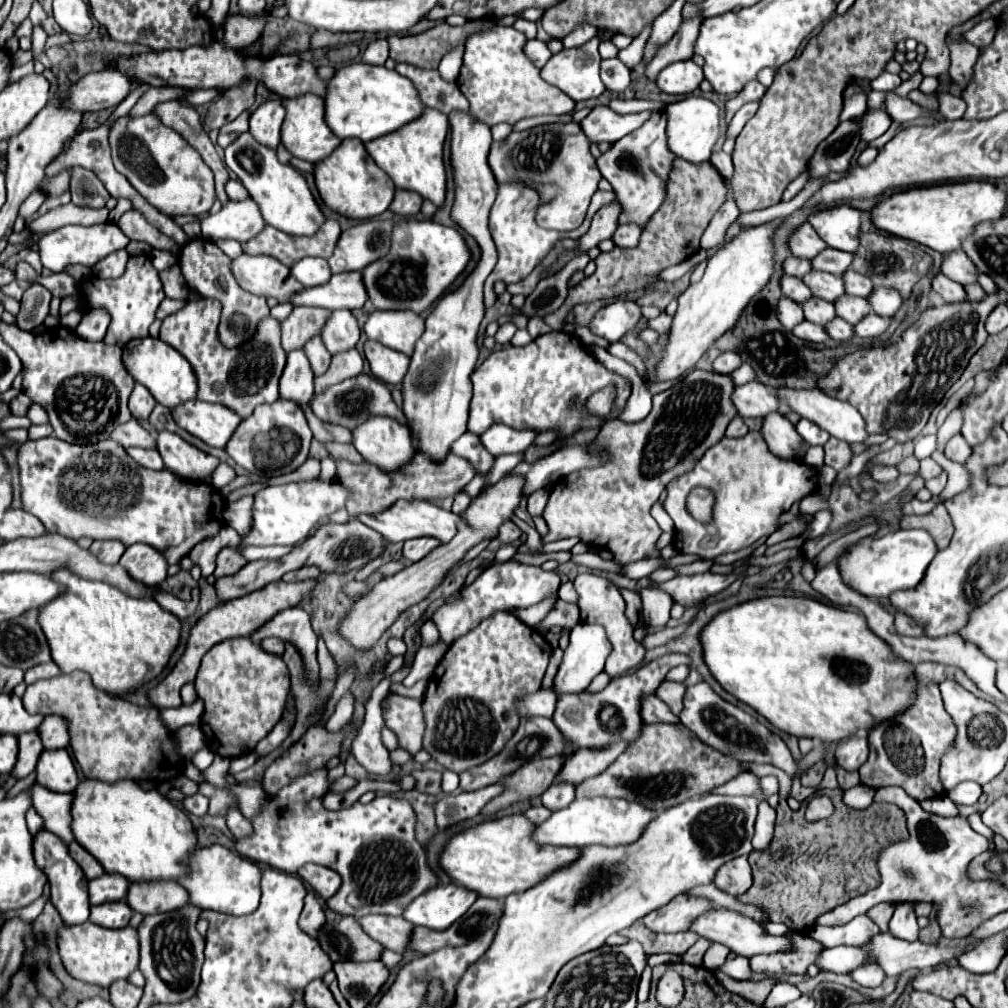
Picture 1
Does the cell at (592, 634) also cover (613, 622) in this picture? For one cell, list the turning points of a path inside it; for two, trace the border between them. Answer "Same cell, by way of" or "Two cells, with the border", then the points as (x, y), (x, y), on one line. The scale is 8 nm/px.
Two cells, with the border (580, 622), (597, 623), (603, 625), (604, 629), (606, 630), (607, 638), (611, 643), (611, 653), (608, 657), (608, 660), (606, 661), (604, 672)

